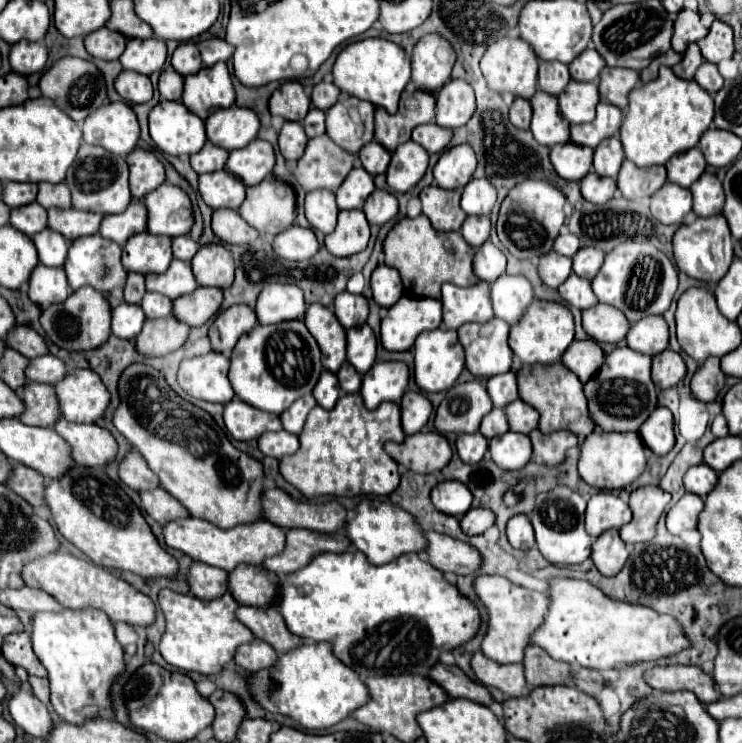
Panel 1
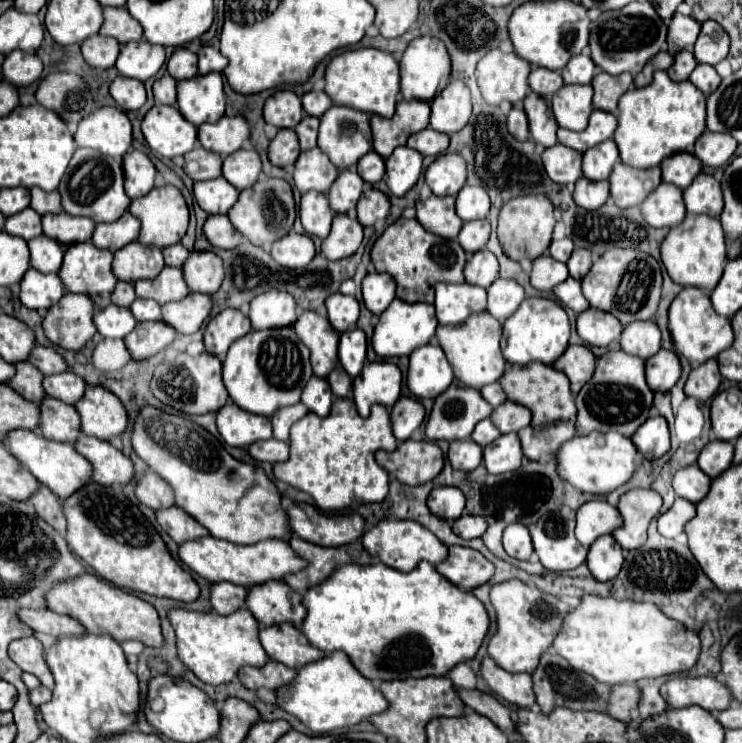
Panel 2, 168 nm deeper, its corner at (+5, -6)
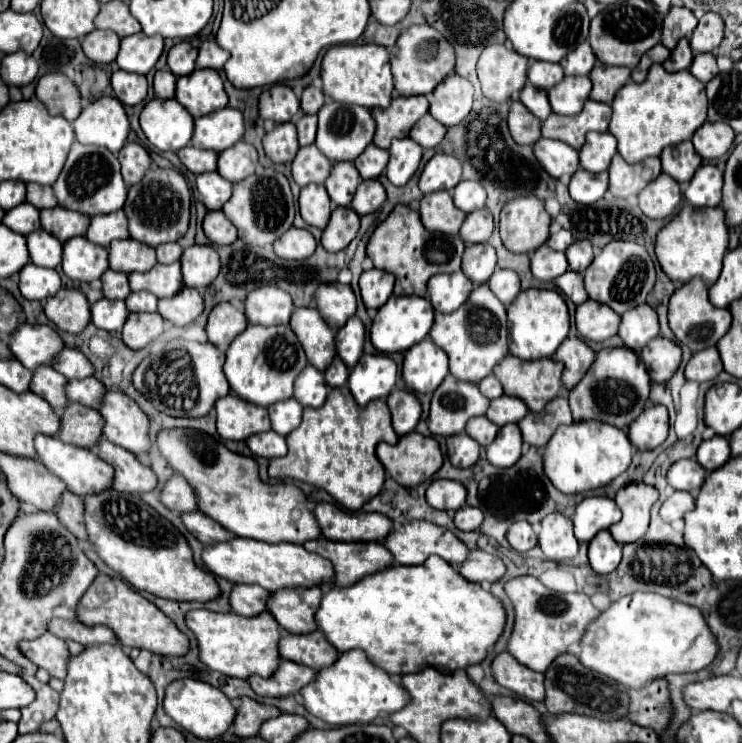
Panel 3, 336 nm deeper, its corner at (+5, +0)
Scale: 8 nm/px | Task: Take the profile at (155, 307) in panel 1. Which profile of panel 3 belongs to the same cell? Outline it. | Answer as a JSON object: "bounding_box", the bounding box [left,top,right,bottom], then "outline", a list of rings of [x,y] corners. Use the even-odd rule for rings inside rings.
{"bounding_box":[125,292,157,312],"outline":[[[131,292],[125,298],[129,312],[157,312],[157,296],[151,292]]]}

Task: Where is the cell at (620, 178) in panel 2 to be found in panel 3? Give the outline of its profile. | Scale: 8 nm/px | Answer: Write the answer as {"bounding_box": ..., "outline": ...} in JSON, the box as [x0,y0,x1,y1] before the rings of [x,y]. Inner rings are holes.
{"bounding_box":[609,154,647,198],"outline":[[[619,154],[613,156],[609,166],[609,190],[615,198],[639,194],[647,182],[643,180],[643,164],[627,164]]]}

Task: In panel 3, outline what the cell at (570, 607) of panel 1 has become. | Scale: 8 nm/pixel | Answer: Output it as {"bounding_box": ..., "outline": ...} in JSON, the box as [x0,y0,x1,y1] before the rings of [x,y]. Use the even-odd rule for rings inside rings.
{"bounding_box":[579,592,719,688],"outline":[[[633,592],[611,604],[591,624],[581,640],[579,660],[627,688],[643,688],[651,680],[667,674],[699,672],[707,668],[719,652],[719,642],[709,630],[699,608],[675,602],[661,594]]]}

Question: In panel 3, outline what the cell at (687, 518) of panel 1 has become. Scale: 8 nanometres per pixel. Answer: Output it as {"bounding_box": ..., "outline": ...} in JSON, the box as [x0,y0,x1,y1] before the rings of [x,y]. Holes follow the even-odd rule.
{"bounding_box":[659,492,695,522],"outline":[[[673,492],[661,506],[659,514],[663,520],[667,522],[673,522],[673,520],[679,520],[683,518],[685,512],[689,512],[691,508],[695,508],[695,500],[689,492]]]}

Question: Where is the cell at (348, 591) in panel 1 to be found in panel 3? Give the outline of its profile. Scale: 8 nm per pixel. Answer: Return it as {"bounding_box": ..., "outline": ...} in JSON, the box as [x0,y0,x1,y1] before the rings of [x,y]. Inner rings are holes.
{"bounding_box":[317,556,505,674],"outline":[[[429,556],[419,566],[393,566],[383,572],[371,574],[349,588],[333,588],[323,594],[317,610],[319,630],[325,632],[327,640],[339,650],[349,652],[361,648],[369,660],[389,674],[411,674],[421,668],[437,668],[441,674],[449,674],[471,664],[485,660],[489,648],[495,646],[505,628],[505,608],[499,598],[481,586],[465,580],[451,564],[439,556]]]}

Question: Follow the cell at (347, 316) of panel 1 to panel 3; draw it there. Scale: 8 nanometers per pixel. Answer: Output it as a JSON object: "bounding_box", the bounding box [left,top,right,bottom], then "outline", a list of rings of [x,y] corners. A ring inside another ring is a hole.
{"bounding_box":[313,284,355,330],"outline":[[[319,284],[313,296],[321,318],[335,330],[355,314],[355,294],[347,284]]]}

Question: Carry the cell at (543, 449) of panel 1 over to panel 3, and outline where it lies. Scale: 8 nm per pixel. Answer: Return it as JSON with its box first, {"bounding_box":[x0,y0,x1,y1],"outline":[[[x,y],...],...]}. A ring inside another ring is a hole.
{"bounding_box":[519,396,571,446],"outline":[[[557,396],[541,412],[527,412],[523,420],[519,420],[519,428],[523,432],[523,440],[531,446],[545,446],[553,432],[561,424],[571,424],[571,410],[565,396]]]}

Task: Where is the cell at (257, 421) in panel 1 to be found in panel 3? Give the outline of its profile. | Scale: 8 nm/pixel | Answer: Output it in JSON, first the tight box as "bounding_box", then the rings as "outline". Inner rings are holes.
{"bounding_box":[215,394,271,440],"outline":[[[227,394],[215,402],[217,432],[225,440],[245,440],[251,434],[271,428],[267,410],[255,406],[235,394]]]}

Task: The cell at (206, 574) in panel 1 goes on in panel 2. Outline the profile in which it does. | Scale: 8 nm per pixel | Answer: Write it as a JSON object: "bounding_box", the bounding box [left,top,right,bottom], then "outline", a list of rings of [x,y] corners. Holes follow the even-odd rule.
{"bounding_box":[211,582,247,614],"outline":[[[215,582],[211,584],[211,608],[217,614],[231,614],[245,604],[247,588],[231,582]]]}

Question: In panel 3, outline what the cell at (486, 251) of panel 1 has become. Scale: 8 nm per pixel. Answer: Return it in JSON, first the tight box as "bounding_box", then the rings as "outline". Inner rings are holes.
{"bounding_box":[461,244,497,286],"outline":[[[491,244],[465,245],[461,270],[475,286],[479,286],[491,278],[495,264],[497,264],[497,256],[495,256],[495,248]]]}

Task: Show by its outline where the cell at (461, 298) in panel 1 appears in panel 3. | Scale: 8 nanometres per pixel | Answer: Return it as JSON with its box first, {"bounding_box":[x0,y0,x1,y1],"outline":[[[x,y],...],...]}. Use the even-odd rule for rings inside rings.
{"bounding_box":[427,272,473,312],"outline":[[[463,272],[431,276],[427,282],[427,294],[437,312],[453,312],[467,300],[473,290],[473,282]]]}

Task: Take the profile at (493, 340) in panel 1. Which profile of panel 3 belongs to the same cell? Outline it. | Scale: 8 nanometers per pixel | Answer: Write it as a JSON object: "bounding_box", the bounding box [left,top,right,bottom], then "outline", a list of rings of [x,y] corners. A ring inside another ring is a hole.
{"bounding_box":[429,284,507,382],"outline":[[[487,284],[477,286],[467,302],[449,314],[435,314],[435,322],[431,326],[429,338],[447,352],[449,356],[449,372],[457,380],[465,382],[481,382],[487,374],[493,372],[493,366],[503,360],[507,350],[507,314],[505,306],[499,302],[499,298],[489,290]]]}

